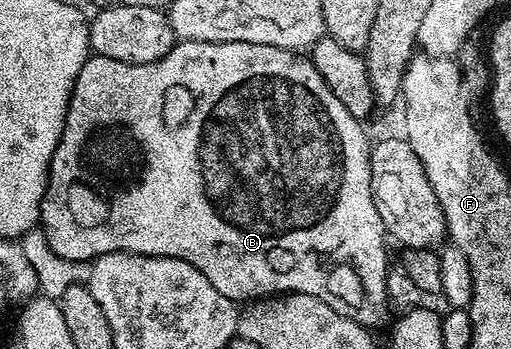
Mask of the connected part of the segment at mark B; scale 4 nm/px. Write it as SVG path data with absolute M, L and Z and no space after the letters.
M179 41L170 49L168 56L164 56L155 62L148 64L128 64L120 60L111 58L99 58L91 56L87 58L84 68L80 68L80 76L76 76L74 91L70 94L70 103L66 109L66 119L60 140L56 144L56 152L50 161L50 175L46 178L46 197L42 200L42 217L40 219L40 229L50 230L50 243L58 255L66 254L68 260L93 260L101 254L111 254L112 252L128 252L129 254L147 254L148 256L160 256L161 258L183 258L188 264L192 264L201 274L208 276L212 288L220 292L220 296L228 296L235 304L245 304L251 300L268 298L280 294L311 294L319 298L328 308L340 312L340 316L348 316L348 320L359 322L367 328L375 328L386 318L386 276L388 265L386 266L386 242L388 235L384 224L381 222L376 204L373 200L372 174L369 172L371 140L366 139L366 134L362 131L363 123L332 96L332 88L324 84L324 76L316 72L313 61L301 53L276 48L268 44L248 44L247 42L184 42Z

